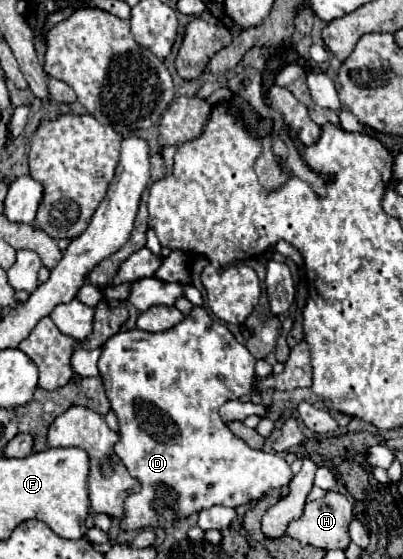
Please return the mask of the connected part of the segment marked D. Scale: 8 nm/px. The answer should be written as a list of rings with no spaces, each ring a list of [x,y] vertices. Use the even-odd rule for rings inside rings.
[[[194,308],[190,316],[166,332],[150,334],[136,328],[118,332],[104,344],[98,368],[112,410],[120,422],[120,442],[114,446],[114,452],[120,456],[130,476],[142,484],[142,490],[126,500],[122,530],[168,528],[176,520],[200,512],[202,508],[216,504],[236,508],[258,500],[272,488],[290,484],[294,472],[280,454],[252,450],[244,440],[236,438],[218,416],[218,408],[224,402],[238,400],[252,392],[256,378],[254,362],[256,358],[248,348],[242,346],[222,322],[212,320],[206,308]]]

